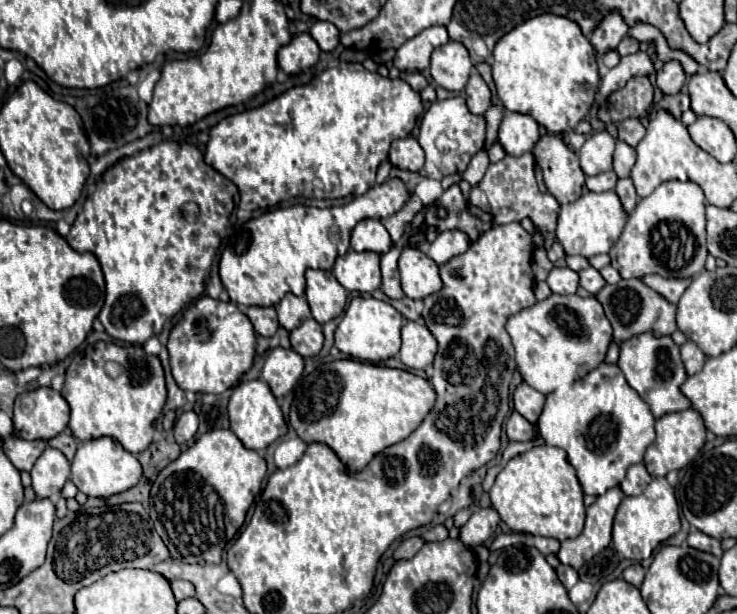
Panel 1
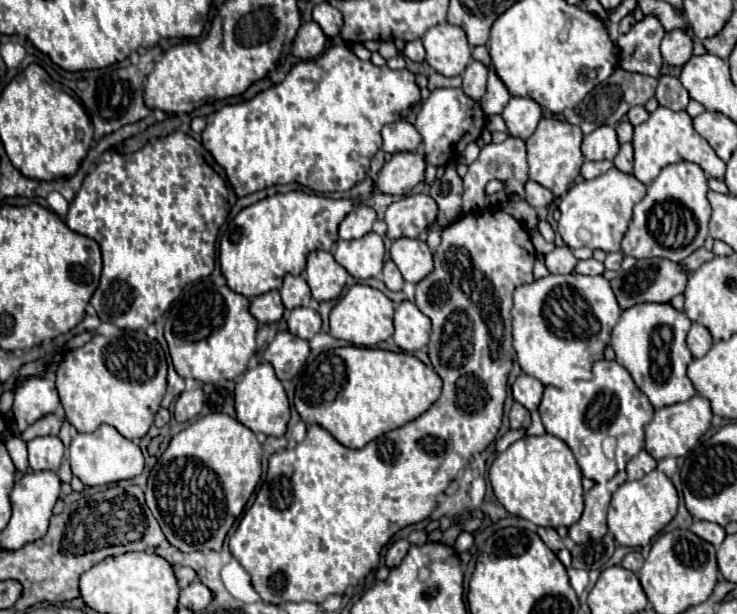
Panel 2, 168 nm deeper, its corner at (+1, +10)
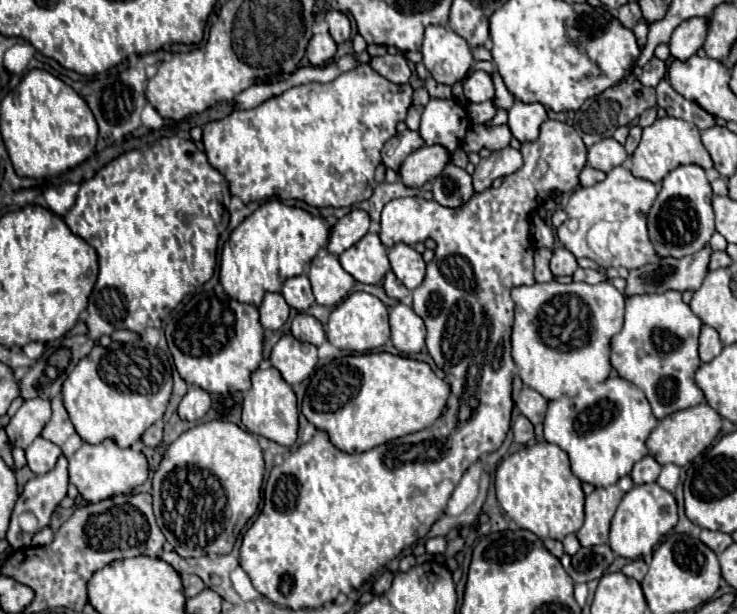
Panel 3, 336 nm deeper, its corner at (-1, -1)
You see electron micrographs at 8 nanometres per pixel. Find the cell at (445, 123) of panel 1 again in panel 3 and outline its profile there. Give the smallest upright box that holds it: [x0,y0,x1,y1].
[420,98,472,156]

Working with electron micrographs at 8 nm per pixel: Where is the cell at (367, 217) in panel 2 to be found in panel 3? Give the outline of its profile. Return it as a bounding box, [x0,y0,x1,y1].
[328,210,370,254]

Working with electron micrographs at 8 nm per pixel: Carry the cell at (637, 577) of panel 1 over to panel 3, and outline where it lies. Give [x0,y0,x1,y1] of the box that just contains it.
[622,560,646,580]

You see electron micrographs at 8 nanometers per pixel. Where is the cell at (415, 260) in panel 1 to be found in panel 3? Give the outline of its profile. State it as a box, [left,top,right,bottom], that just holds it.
[388,244,426,290]

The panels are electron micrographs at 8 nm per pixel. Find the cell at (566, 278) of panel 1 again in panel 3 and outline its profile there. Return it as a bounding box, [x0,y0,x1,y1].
[550,248,578,278]

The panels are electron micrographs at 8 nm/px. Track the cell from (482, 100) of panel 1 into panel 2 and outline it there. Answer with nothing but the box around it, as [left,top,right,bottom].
[462,61,486,101]

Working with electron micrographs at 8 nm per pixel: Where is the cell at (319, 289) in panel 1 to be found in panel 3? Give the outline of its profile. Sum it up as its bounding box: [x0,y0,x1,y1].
[308,254,354,306]

